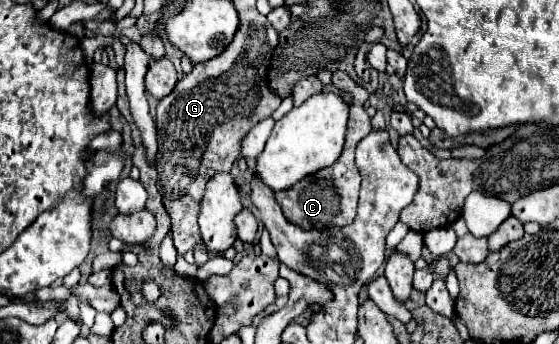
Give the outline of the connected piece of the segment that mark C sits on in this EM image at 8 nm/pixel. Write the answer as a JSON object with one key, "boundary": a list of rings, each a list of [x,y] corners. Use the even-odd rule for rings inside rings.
{"boundary":[[[336,71],[332,75],[332,83],[340,91],[352,91],[352,95],[354,95],[354,101],[350,105],[352,111],[350,111],[350,121],[348,121],[346,145],[344,145],[344,151],[342,151],[340,159],[334,165],[330,165],[326,169],[320,169],[318,173],[312,173],[312,175],[300,179],[290,189],[276,193],[276,201],[280,203],[280,207],[284,211],[284,217],[290,223],[294,223],[294,225],[298,225],[302,229],[326,231],[326,229],[330,229],[330,225],[332,227],[344,227],[344,225],[350,225],[350,221],[354,221],[354,217],[356,217],[360,173],[358,173],[358,167],[354,163],[354,151],[356,151],[358,141],[364,139],[372,131],[370,117],[368,117],[368,113],[364,109],[364,103],[368,101],[370,93],[360,83],[356,83],[348,73],[344,73],[344,71]]]}

